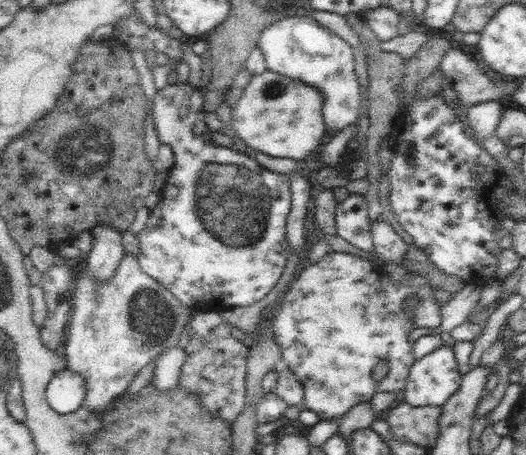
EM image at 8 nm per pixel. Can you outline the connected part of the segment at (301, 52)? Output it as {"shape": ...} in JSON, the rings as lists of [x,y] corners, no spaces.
{"shape":[[[292,16],[264,28],[258,46],[264,54],[267,71],[290,76],[321,92],[324,96],[322,114],[328,131],[338,133],[358,121],[362,103],[360,84],[355,74],[352,47],[342,38],[311,16]]]}

